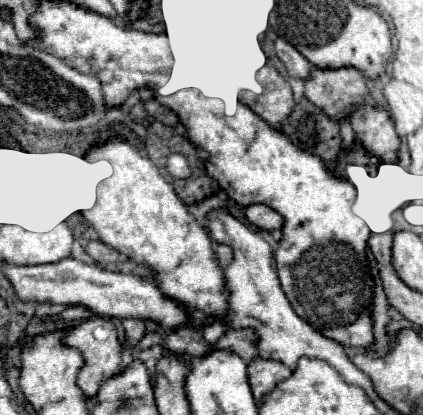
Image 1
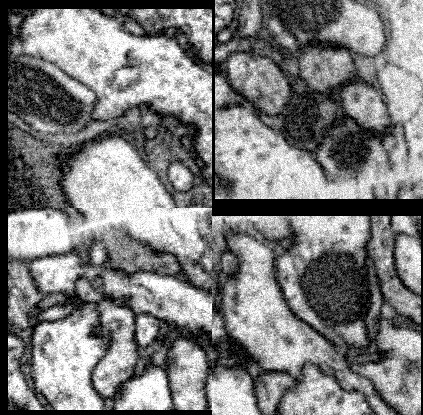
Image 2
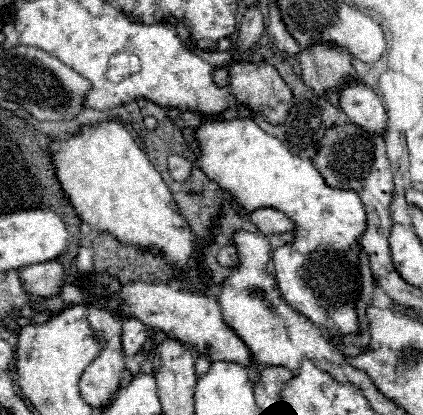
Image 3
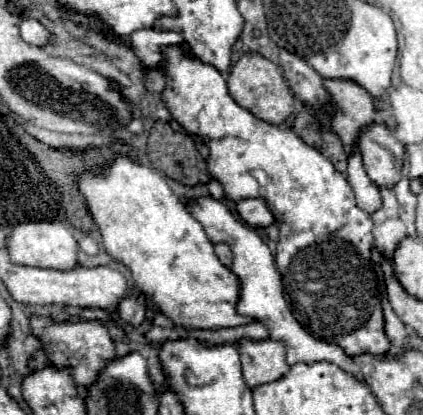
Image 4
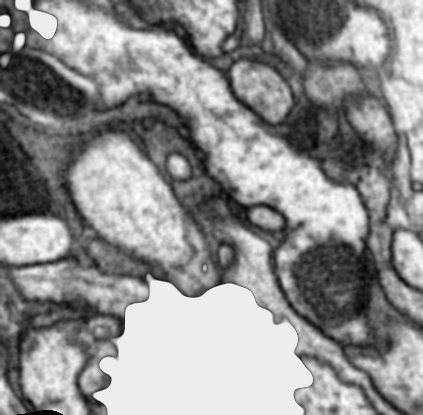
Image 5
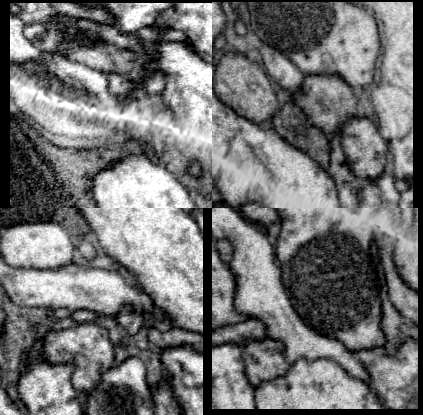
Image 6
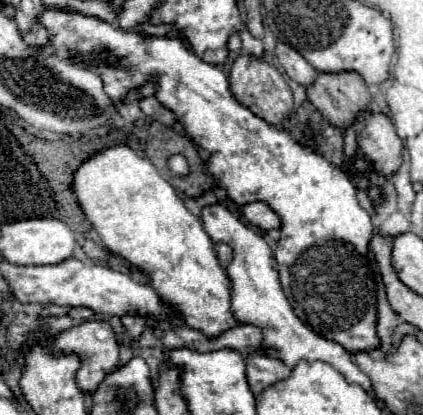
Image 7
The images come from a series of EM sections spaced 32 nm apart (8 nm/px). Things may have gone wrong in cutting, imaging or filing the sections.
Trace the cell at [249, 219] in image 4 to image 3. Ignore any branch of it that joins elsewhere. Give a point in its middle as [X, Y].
[271, 222]

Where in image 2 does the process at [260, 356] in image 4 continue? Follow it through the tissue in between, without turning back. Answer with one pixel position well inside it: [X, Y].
[271, 386]

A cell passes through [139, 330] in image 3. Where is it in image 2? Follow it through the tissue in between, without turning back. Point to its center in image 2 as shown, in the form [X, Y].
[147, 327]

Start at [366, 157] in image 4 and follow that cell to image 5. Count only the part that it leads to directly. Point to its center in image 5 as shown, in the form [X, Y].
[370, 119]

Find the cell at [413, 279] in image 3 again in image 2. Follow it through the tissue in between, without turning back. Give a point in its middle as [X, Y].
[415, 267]

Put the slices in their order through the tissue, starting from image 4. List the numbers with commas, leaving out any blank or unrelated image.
4, 6, 7, 1, 5, 2, 3

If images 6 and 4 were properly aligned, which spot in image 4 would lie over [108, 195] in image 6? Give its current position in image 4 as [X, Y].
[92, 190]

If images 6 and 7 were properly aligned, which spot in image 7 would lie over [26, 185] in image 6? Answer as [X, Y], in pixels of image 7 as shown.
[10, 180]

